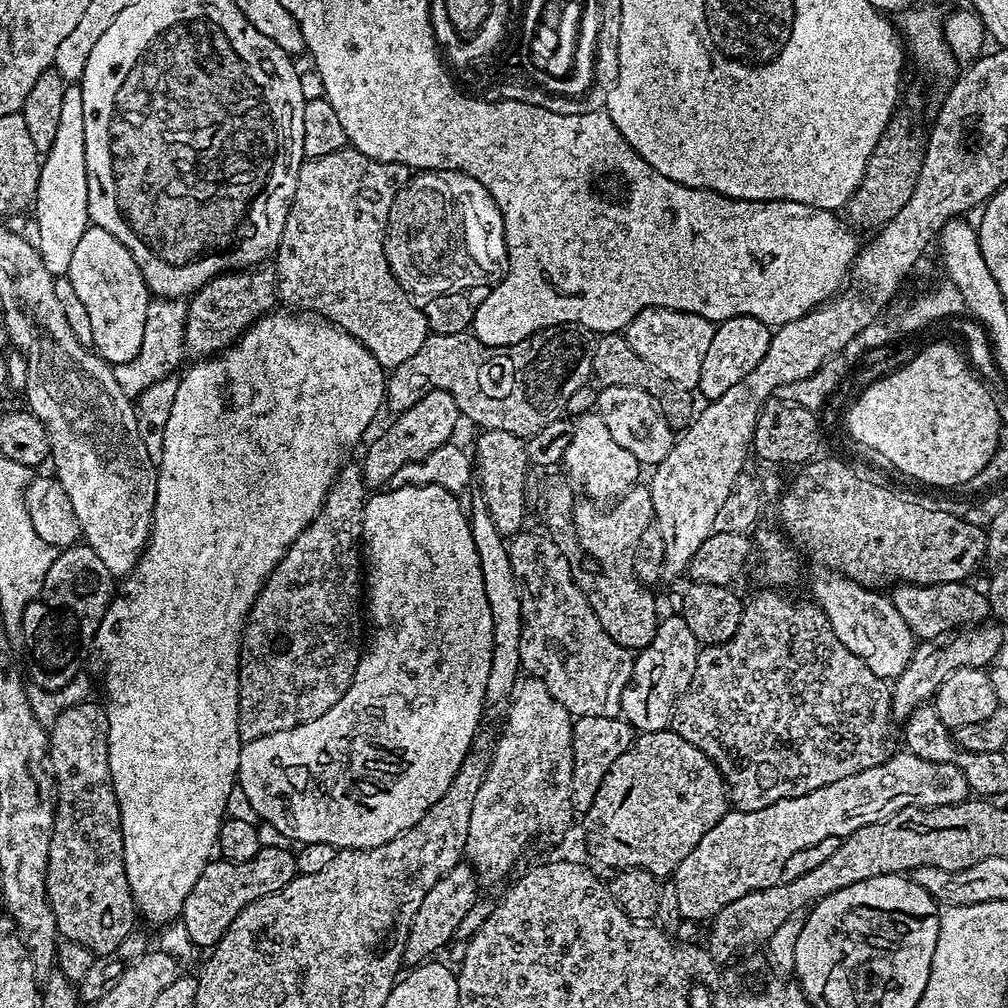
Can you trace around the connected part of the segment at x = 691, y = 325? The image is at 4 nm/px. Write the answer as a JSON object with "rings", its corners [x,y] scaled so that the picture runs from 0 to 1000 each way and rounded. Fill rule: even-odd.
{"rings":[[[642,306],[628,315],[626,322],[631,325],[635,321],[643,321],[643,341],[635,337],[635,341],[627,341],[629,347],[636,352],[652,368],[661,372],[667,369],[667,378],[675,384],[687,387],[693,382],[696,371],[696,355],[700,355],[700,347],[704,347],[704,339],[710,330],[710,321],[696,315],[690,310],[678,310],[675,313],[663,313],[666,306]],[[647,329],[667,329],[667,333],[647,333]]]}

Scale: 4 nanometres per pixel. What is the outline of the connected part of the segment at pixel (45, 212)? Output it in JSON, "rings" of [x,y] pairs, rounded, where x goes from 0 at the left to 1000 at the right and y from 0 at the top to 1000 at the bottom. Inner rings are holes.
{"rings":[[[69,81],[64,84],[62,95],[62,107],[59,111],[54,137],[48,141],[48,151],[45,150],[40,164],[36,194],[33,198],[32,211],[36,216],[38,236],[36,245],[42,256],[45,268],[54,276],[66,273],[70,253],[77,237],[88,225],[87,217],[87,178],[85,177],[84,157],[84,122],[81,112],[81,89],[77,81]]]}

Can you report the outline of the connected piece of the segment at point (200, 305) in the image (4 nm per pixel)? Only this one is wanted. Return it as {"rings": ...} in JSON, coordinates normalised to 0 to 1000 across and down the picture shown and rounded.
{"rings":[[[235,268],[229,272],[223,272],[221,274],[214,274],[210,277],[207,282],[201,282],[199,286],[194,287],[193,290],[190,291],[188,297],[186,299],[185,302],[185,313],[183,314],[183,323],[181,326],[181,341],[184,346],[187,345],[188,348],[194,352],[194,355],[210,355],[213,354],[215,351],[231,344],[234,338],[238,336],[239,333],[242,332],[243,329],[246,328],[247,325],[250,324],[251,321],[254,320],[255,317],[258,316],[259,313],[269,311],[271,309],[270,301],[275,301],[276,295],[274,293],[274,272],[273,269],[266,268],[266,270],[258,270],[262,268],[254,268],[247,272],[245,269],[242,268]]]}

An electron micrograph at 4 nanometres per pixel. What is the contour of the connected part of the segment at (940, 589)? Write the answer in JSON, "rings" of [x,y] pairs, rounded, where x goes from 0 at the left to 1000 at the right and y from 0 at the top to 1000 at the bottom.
{"rings":[[[948,576],[925,580],[892,580],[886,586],[885,596],[908,634],[929,637],[933,631],[939,632],[946,626],[971,622],[981,612],[979,590],[957,579]]]}

